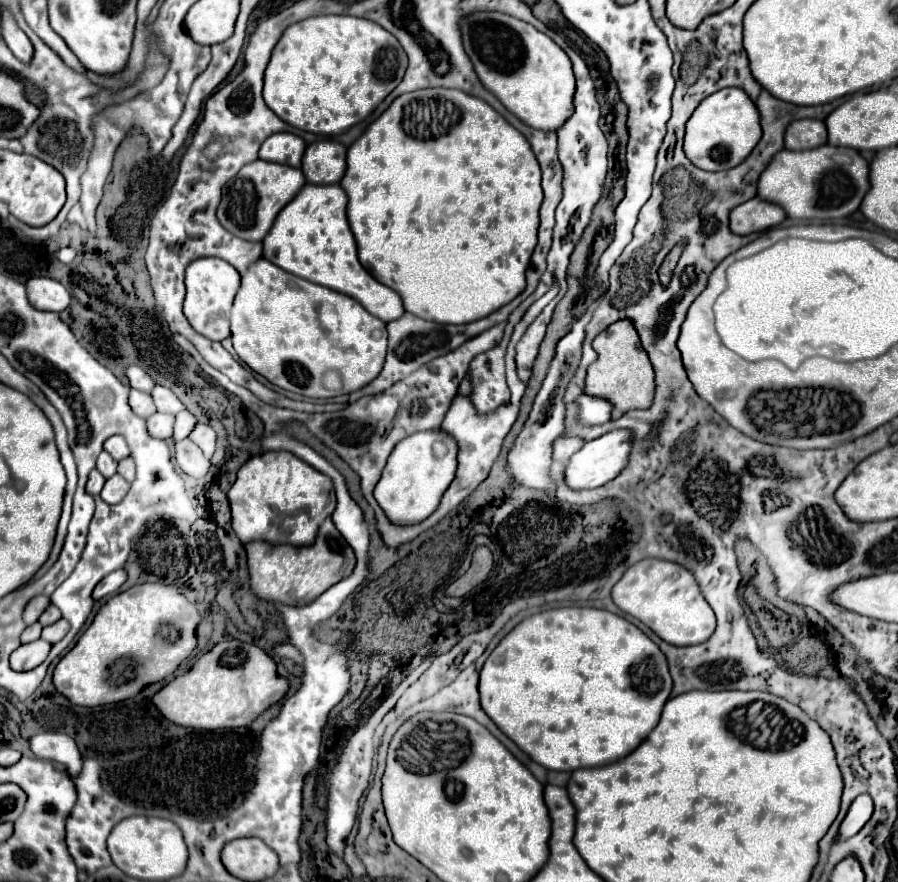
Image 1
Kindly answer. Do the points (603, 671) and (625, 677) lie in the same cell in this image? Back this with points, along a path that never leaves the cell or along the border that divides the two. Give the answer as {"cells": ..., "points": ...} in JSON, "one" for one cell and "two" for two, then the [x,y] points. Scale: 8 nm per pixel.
{"cells":"one","points":[[616,675]]}

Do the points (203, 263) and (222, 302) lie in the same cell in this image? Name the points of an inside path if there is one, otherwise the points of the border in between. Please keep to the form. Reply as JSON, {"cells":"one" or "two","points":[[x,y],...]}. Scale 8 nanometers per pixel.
{"cells":"one","points":[[217,292]]}

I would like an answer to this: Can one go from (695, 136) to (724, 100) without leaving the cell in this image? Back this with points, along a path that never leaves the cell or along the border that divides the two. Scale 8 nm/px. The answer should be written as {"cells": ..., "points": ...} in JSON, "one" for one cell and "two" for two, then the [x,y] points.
{"cells":"one","points":[[708,114]]}

